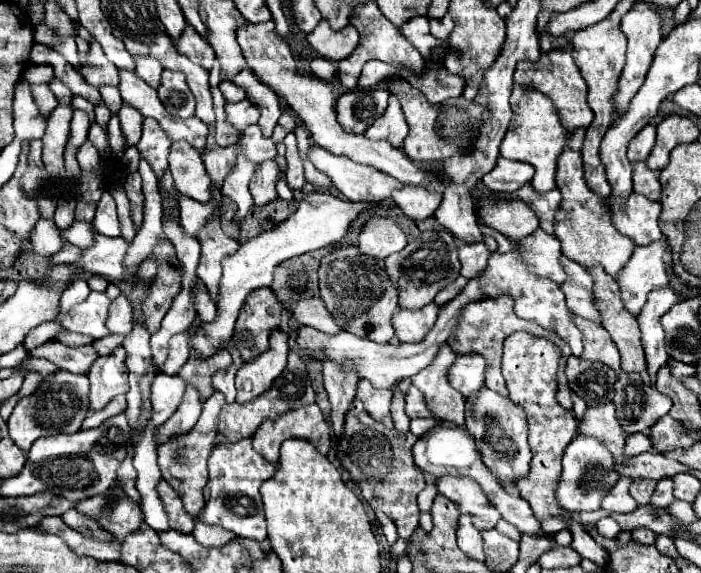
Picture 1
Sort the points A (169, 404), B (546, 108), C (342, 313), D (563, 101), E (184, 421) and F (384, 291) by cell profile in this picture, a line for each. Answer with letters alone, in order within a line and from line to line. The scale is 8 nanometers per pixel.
A
B
C F
D
E

